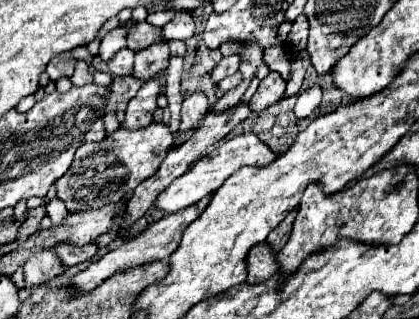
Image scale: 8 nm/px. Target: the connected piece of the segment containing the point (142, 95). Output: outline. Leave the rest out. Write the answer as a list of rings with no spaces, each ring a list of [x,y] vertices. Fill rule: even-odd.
[[[155,79],[145,81],[143,87],[137,91],[137,95],[129,101],[121,127],[123,129],[147,127],[153,121],[153,113],[157,109],[157,95],[159,95],[159,81]]]

